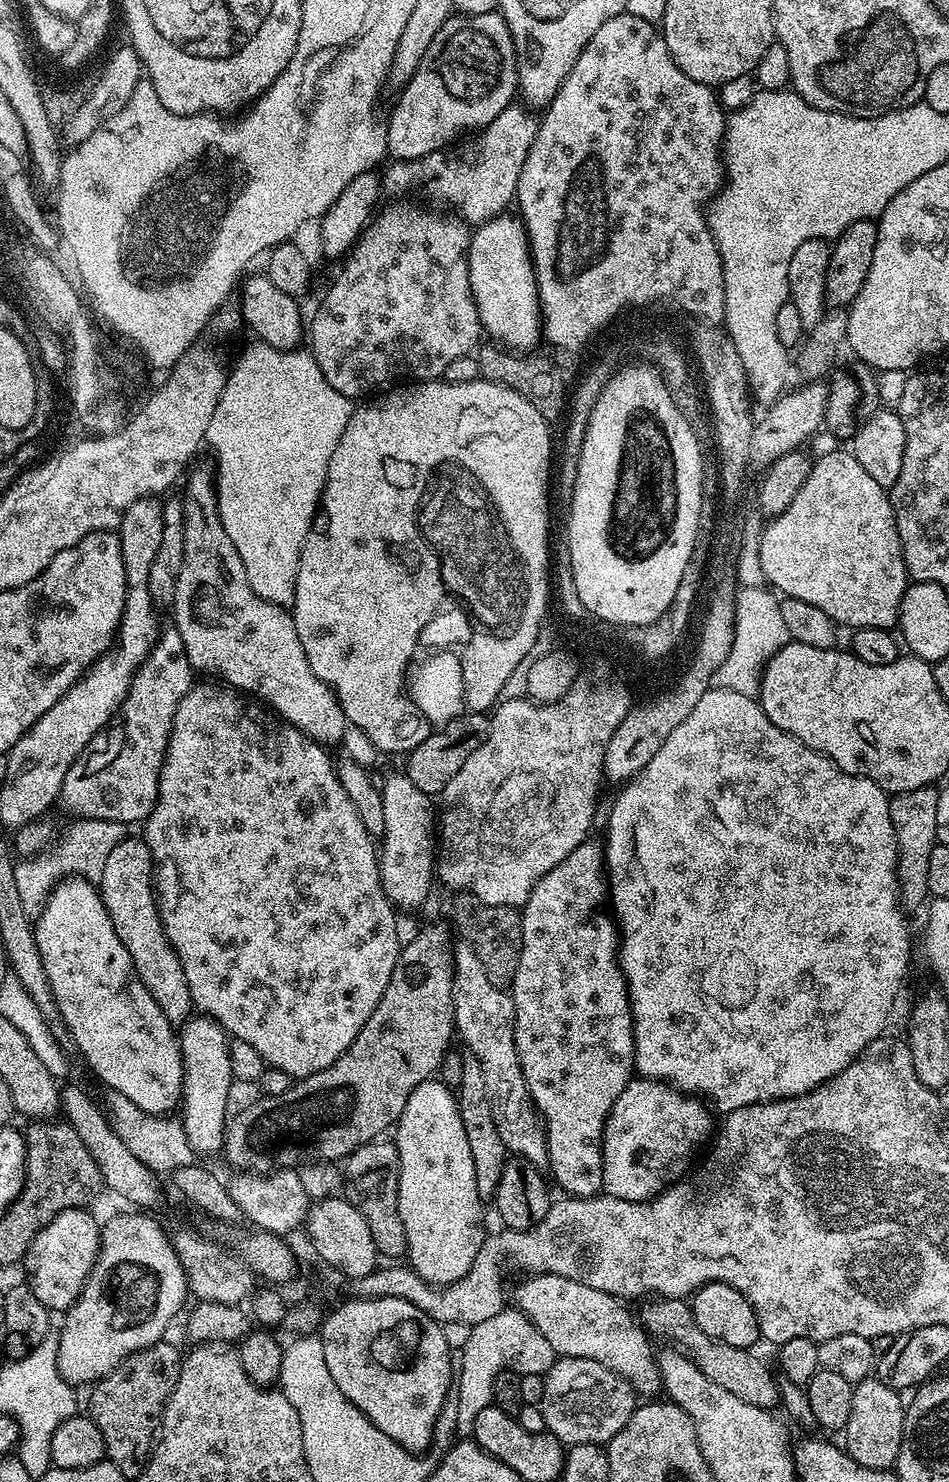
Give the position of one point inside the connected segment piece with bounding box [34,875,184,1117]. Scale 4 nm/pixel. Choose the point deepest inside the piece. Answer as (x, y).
(125, 1037)

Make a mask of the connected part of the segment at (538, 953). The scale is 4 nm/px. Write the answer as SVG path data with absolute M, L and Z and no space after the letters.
M593 842L578 845L574 851L558 866L554 866L543 876L528 896L520 912L520 925L522 926L522 946L518 958L518 970L514 974L514 982L510 995L516 1007L516 1025L514 1026L514 1042L516 1053L522 1066L522 1074L528 1083L532 1095L532 1102L536 1105L539 1119L542 1121L542 1132L548 1135L548 1168L552 1171L551 1179L561 1188L561 1193L572 1198L587 1198L597 1195L604 1187L604 1153L602 1141L604 1139L604 1123L612 1112L616 1099L626 1090L628 1081L633 1079L636 1051L632 1038L632 1005L628 1003L628 984L624 981L624 972L620 968L618 955L618 924L611 915L604 913L606 906L606 860L602 855L602 848Z

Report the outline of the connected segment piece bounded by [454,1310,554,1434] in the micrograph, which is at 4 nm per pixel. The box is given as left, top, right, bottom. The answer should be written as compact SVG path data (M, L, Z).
M505 1310L494 1314L494 1318L486 1318L486 1322L471 1325L469 1332L472 1333L464 1340L464 1353L458 1356L458 1379L454 1384L455 1400L457 1396L454 1419L457 1433L460 1434L471 1433L474 1418L478 1418L478 1414L482 1414L482 1410L486 1410L493 1403L492 1387L500 1372L511 1370L520 1373L521 1377L541 1375L547 1373L554 1363L554 1353L550 1342L546 1342L546 1338L542 1338L539 1330L519 1310Z

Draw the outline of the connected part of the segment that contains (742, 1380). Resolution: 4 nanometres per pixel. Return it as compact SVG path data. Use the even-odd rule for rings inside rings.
M648 1298L643 1301L638 1312L638 1320L644 1332L649 1337L665 1336L673 1340L673 1345L679 1346L714 1382L722 1386L722 1390L730 1390L734 1398L742 1398L750 1406L758 1406L769 1410L775 1409L778 1404L776 1384L772 1374L768 1374L768 1368L760 1360L755 1360L745 1349L729 1344L721 1344L718 1340L711 1340L705 1332L702 1332L694 1322L692 1309L684 1300L665 1300L663 1298ZM681 1344L681 1345L680 1345Z

